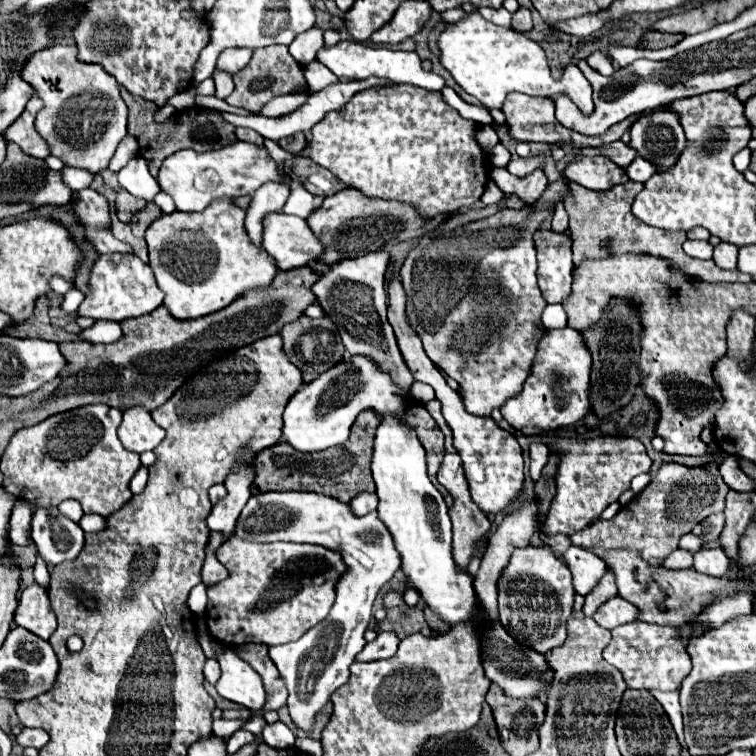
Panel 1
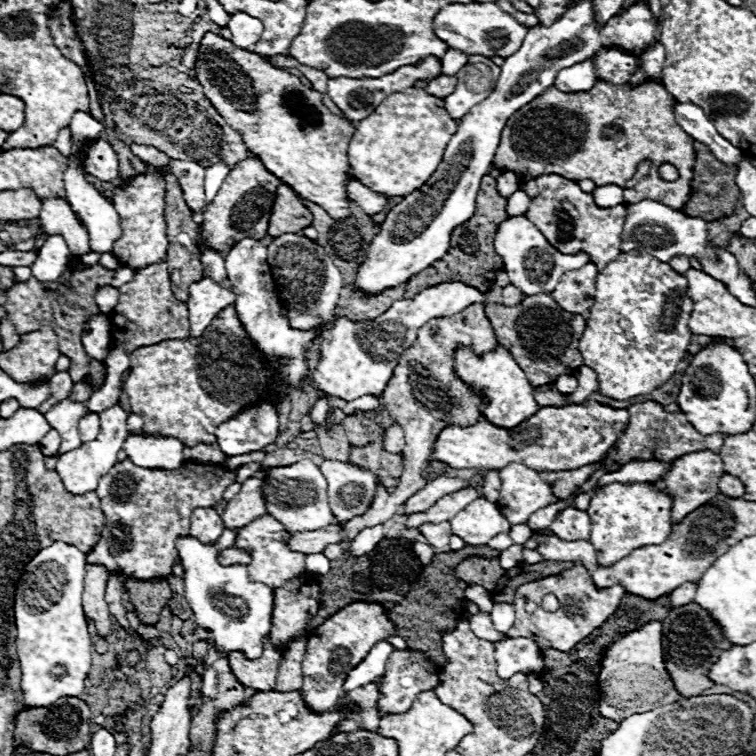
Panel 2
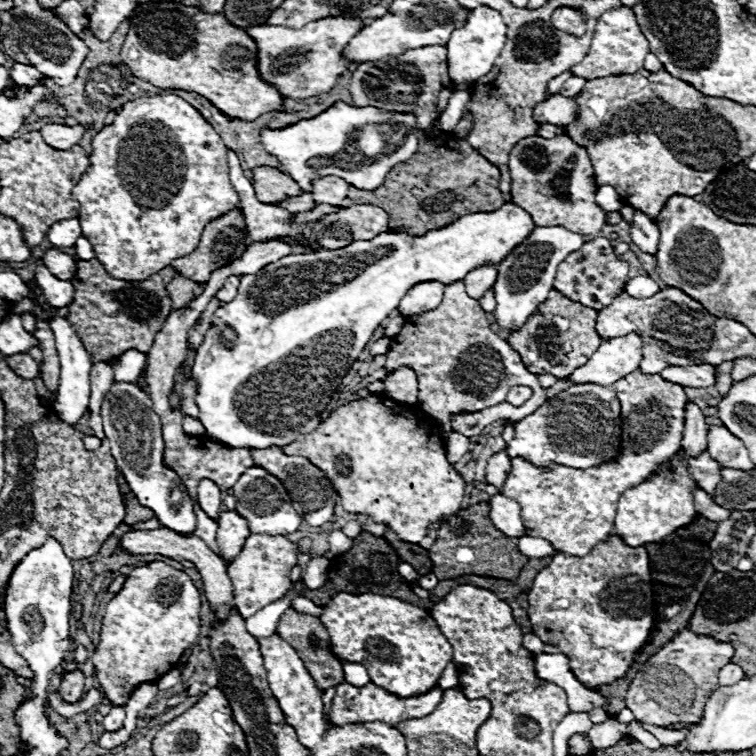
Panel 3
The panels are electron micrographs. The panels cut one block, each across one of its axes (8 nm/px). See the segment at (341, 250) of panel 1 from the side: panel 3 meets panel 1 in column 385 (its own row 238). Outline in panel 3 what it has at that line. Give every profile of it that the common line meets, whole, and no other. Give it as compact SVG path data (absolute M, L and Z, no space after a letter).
M234 208L230 212L226 212L226 216L218 216L218 220L212 220L202 236L200 236L200 244L198 248L190 254L190 256L184 256L184 258L178 258L172 262L174 270L180 274L180 276L186 276L194 282L208 282L210 278L210 272L220 268L220 266L226 266L230 264L232 260L236 260L238 256L242 256L242 252L246 250L246 222L244 222L244 216L240 212L240 208Z

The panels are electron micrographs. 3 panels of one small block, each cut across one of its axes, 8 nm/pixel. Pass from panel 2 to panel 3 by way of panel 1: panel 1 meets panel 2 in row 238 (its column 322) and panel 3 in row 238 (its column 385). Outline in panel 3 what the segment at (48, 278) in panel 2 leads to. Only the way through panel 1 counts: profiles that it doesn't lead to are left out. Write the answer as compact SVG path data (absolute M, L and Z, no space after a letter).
M76 218L60 220L60 222L52 224L48 230L48 240L54 248L72 248L76 244L78 236L82 236L82 228Z

